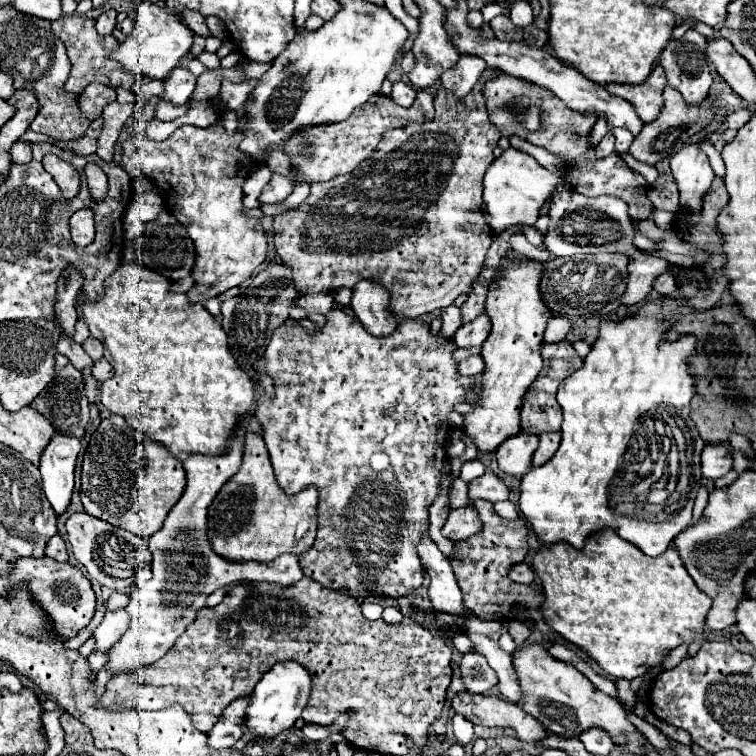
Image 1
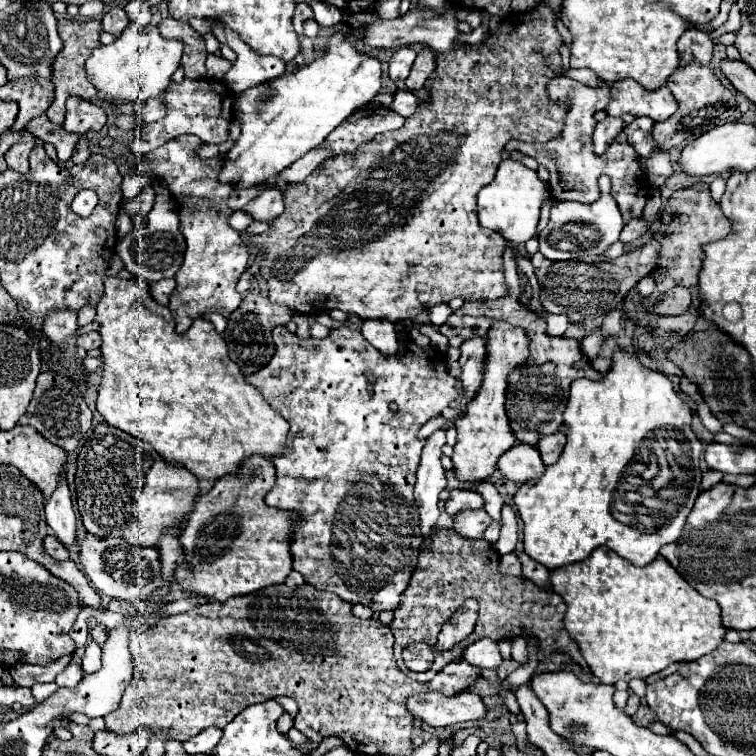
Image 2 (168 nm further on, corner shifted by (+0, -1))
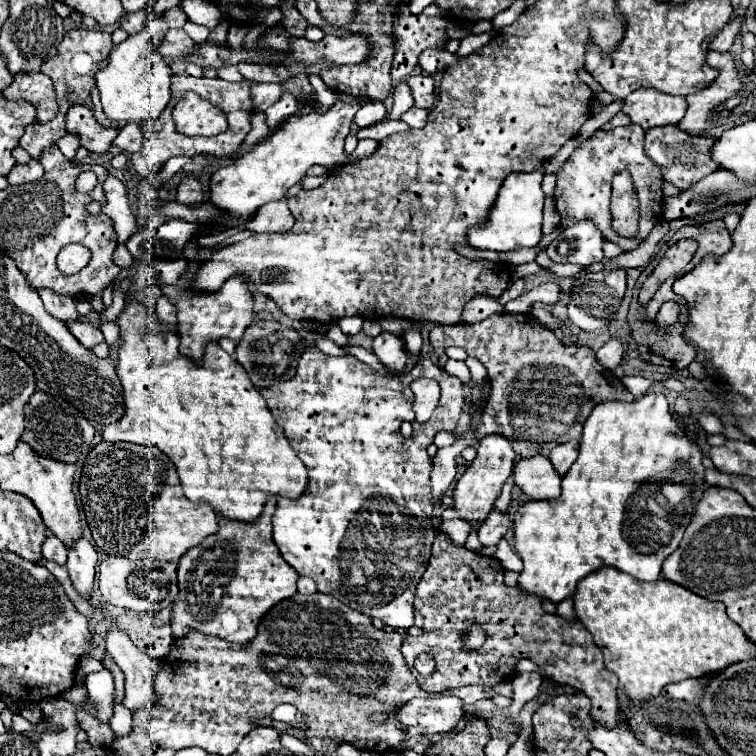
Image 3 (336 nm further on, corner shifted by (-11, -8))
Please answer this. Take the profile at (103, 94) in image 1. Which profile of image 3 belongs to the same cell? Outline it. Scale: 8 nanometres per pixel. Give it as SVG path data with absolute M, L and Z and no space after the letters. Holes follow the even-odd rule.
M73 105L67 111L67 131L79 135L81 147L91 153L105 153L111 147L111 141L119 135L117 127L101 125L93 111L85 105Z

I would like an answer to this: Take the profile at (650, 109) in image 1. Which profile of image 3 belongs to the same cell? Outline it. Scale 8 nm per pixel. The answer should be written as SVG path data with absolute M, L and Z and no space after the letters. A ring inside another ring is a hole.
M637 89L623 101L625 115L629 115L631 123L641 125L645 131L657 125L677 125L685 111L685 97L671 97L657 89Z

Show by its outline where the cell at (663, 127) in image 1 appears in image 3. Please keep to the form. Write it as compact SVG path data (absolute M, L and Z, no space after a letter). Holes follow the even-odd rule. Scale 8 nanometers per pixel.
M709 51L707 53L707 63L719 71L717 79L707 85L705 89L701 89L699 93L687 95L687 103L689 109L683 117L683 123L679 123L677 127L681 131L687 131L691 135L705 135L705 133L713 133L715 129L719 129L719 133L735 127L743 115L747 115L753 107L753 97L749 87L743 83L743 79L739 77L739 71L735 69L735 59L731 53L719 53L719 51Z

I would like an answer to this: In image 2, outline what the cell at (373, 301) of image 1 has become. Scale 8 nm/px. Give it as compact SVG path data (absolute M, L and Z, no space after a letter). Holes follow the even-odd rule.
M364 320L362 324L362 334L364 338L384 356L394 356L398 350L398 336L394 330L392 322L384 322L384 320Z

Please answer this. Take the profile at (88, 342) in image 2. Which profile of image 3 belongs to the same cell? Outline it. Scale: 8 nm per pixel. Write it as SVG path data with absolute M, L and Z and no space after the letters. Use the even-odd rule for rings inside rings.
M77 319L77 321L71 321L67 325L69 325L71 333L75 333L75 337L79 339L79 343L85 345L87 349L93 349L95 345L99 345L99 343L105 341L101 329L99 327L93 327L89 321L79 321Z

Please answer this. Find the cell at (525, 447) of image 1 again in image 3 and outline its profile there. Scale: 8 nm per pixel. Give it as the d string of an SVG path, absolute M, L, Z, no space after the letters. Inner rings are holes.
M543 455L519 459L513 467L513 479L529 499L557 499L561 495L561 475Z

